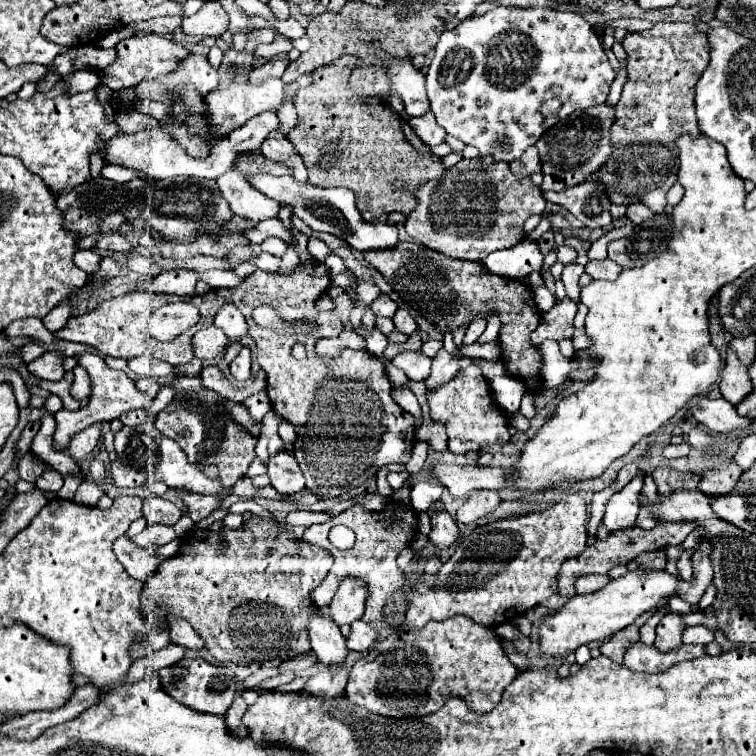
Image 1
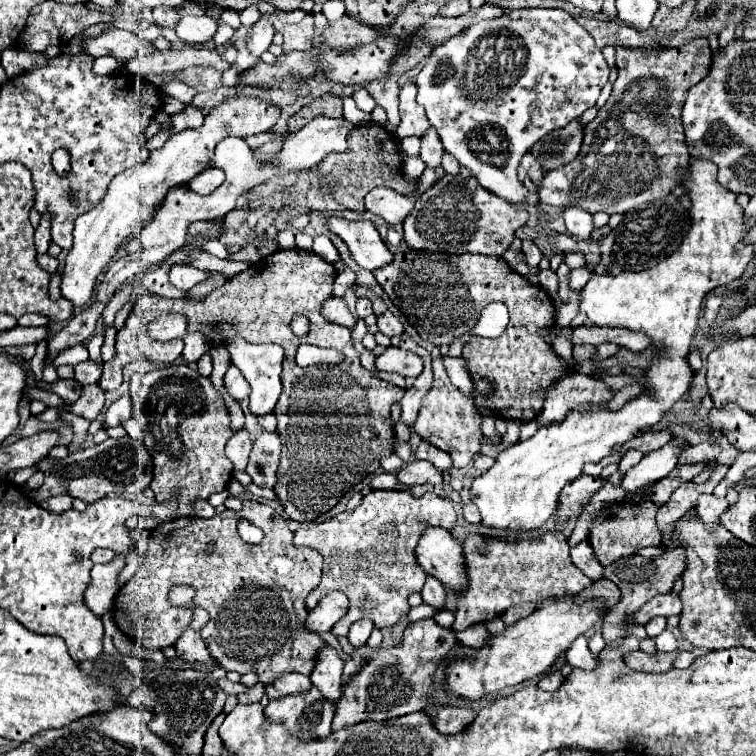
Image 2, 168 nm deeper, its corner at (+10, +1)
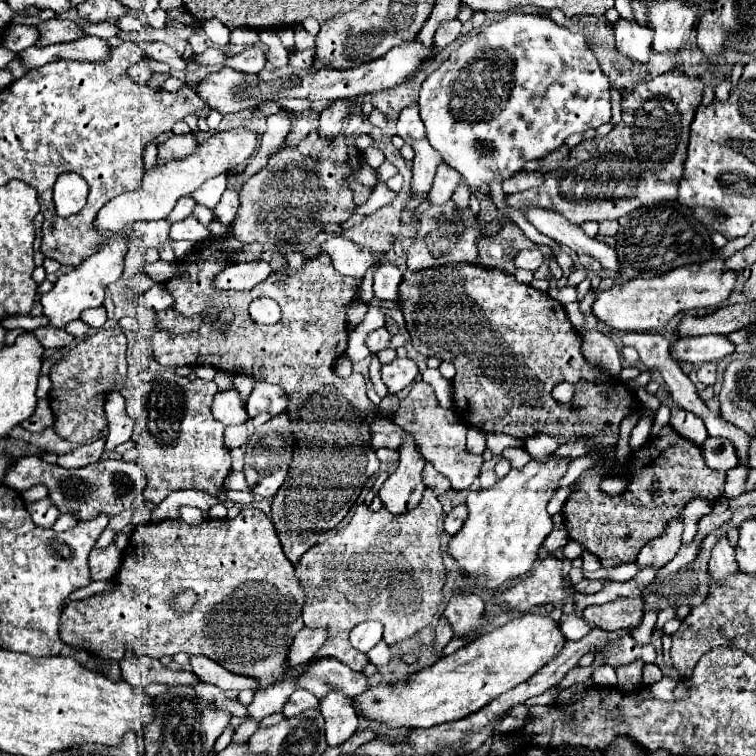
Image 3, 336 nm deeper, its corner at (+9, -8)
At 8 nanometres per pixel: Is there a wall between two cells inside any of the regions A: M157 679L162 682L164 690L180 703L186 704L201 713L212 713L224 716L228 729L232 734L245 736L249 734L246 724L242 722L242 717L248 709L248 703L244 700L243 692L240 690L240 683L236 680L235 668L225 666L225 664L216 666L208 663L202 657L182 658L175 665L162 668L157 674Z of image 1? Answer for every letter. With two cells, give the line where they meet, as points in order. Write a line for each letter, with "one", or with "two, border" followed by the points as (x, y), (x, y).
A: two, border (240, 690), (236, 693), (223, 715)

